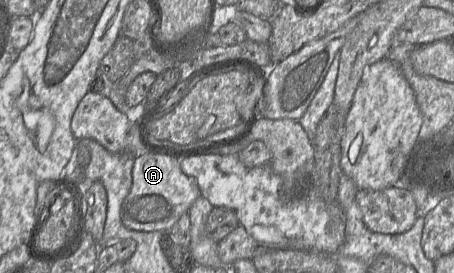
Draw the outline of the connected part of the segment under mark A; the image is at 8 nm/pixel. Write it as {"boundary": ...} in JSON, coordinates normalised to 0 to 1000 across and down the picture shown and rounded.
{"boundary":[[[333,546],[295,582],[291,678],[267,755],[269,817],[286,842],[370,850],[443,718],[436,678],[399,623],[392,582],[339,557]]]}

